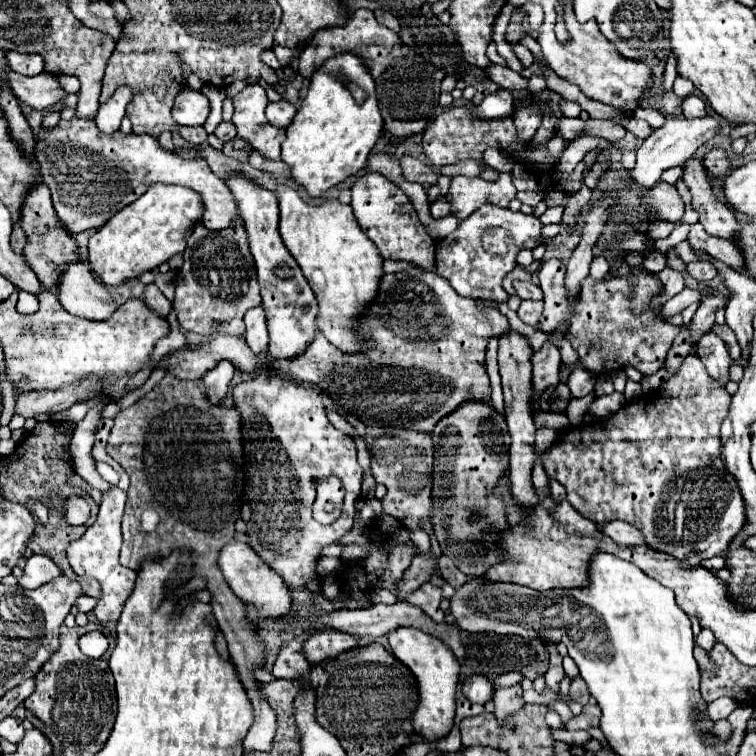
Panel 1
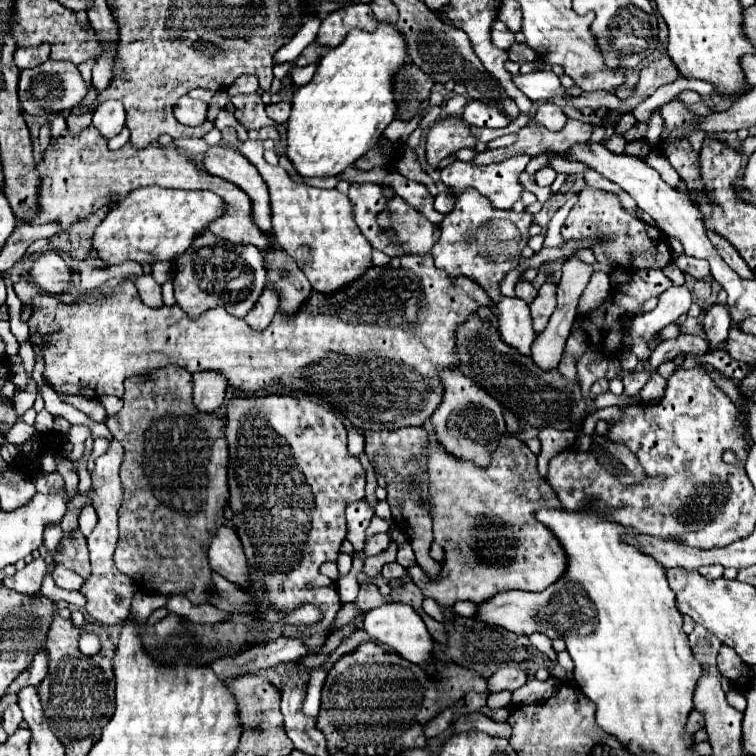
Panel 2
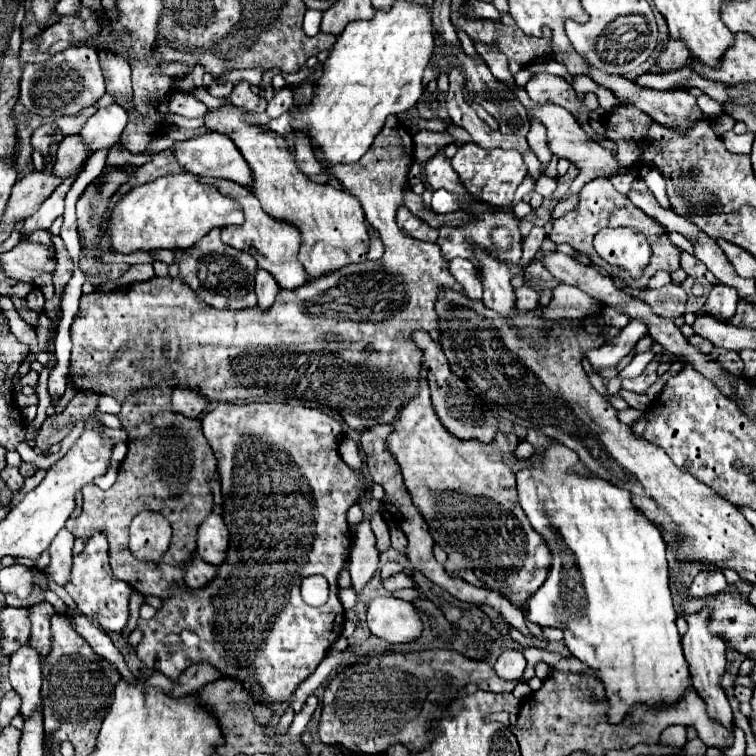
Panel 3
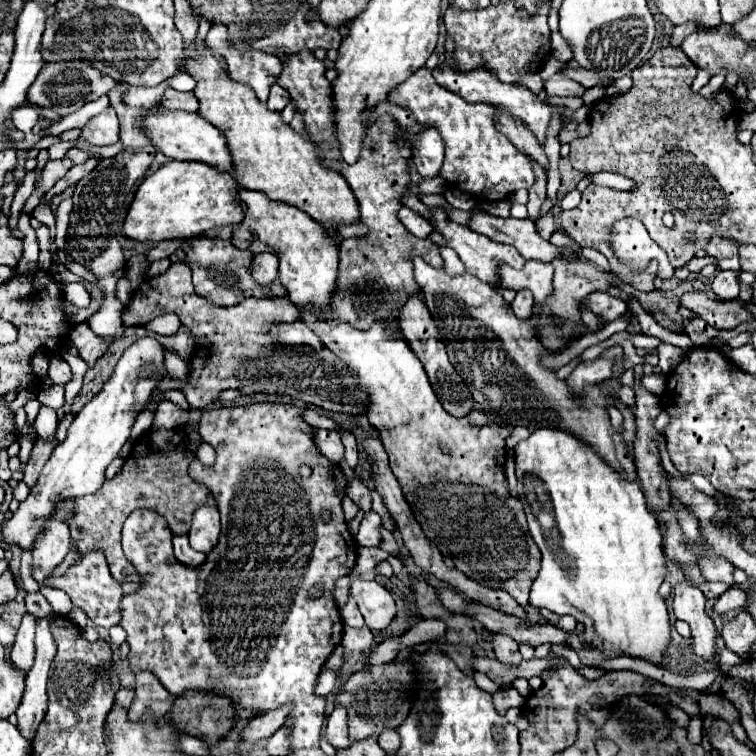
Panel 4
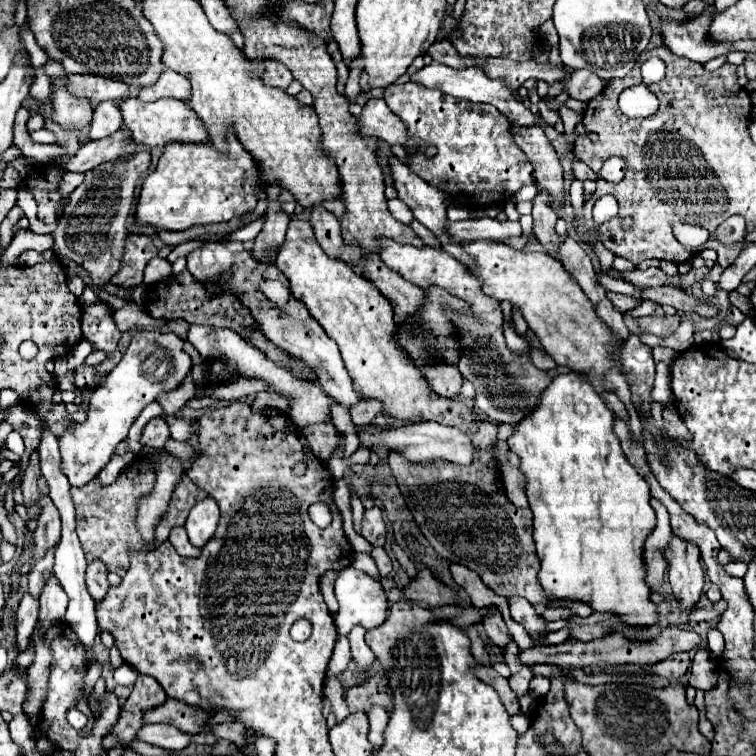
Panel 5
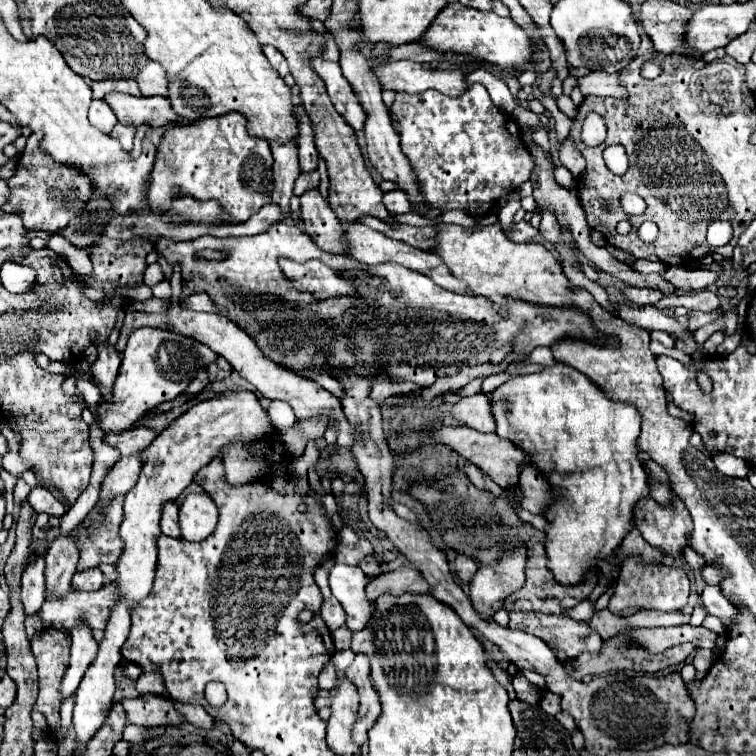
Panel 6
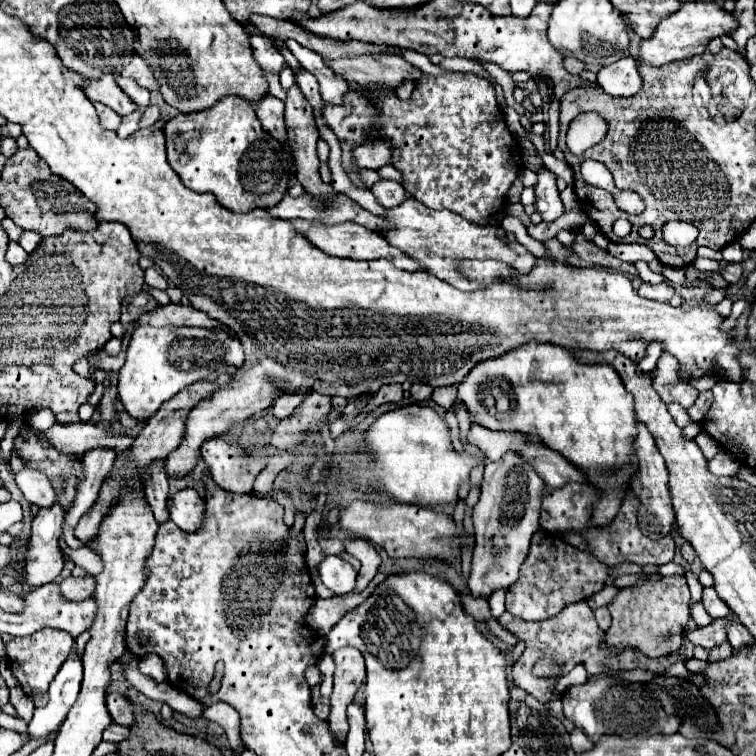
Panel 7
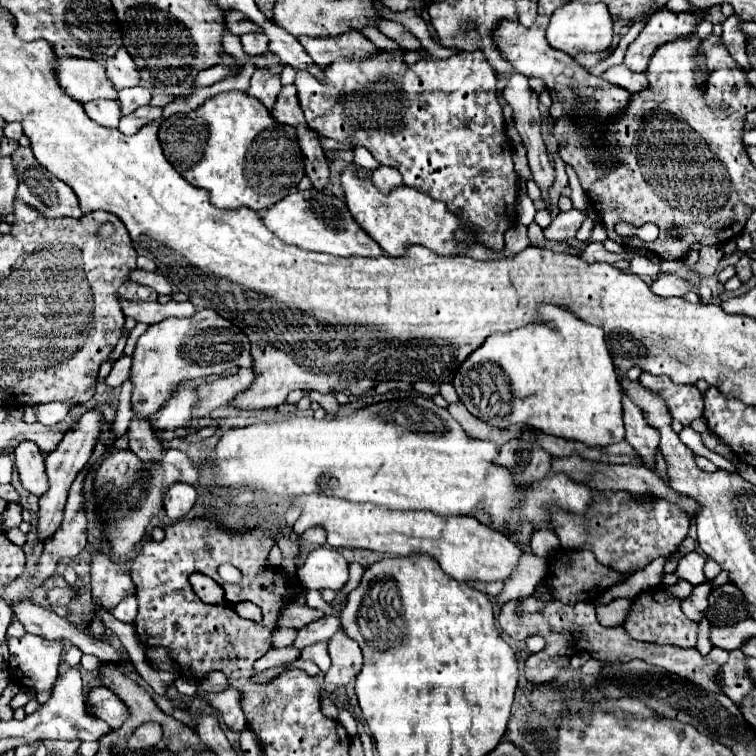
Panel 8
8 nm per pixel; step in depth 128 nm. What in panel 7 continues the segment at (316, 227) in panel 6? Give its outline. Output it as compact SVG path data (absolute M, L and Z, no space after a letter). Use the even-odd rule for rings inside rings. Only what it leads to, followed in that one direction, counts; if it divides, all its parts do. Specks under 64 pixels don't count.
M294 84L288 88L288 94L286 94L286 112L284 112L284 120L286 120L286 130L288 130L288 144L290 144L290 150L292 150L292 156L294 156L294 162L296 162L296 178L298 182L304 186L304 190L312 196L330 196L334 194L332 186L330 184L324 184L322 178L320 178L320 160L318 160L318 154L316 154L316 142L320 138L318 134L318 126L314 122L314 116L312 116L312 106L308 104L308 100L304 98L304 94L300 92L300 88Z

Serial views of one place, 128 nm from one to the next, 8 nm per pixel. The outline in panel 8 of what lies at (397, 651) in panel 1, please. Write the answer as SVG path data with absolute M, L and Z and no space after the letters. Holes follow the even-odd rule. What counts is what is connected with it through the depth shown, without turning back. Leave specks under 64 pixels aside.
M318 546L308 552L304 566L298 568L298 580L310 590L340 590L348 580L348 562L344 556L324 546Z

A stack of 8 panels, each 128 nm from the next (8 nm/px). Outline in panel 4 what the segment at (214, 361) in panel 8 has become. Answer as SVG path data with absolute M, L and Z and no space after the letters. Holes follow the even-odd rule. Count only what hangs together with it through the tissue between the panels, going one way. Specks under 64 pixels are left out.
M150 336L136 340L118 360L116 370L104 384L104 388L76 414L64 442L56 444L50 460L46 462L38 484L32 488L30 496L20 502L20 508L12 514L6 526L2 526L6 544L18 544L24 550L32 550L32 544L40 534L44 522L54 512L52 504L56 500L92 494L102 486L106 466L118 456L124 442L130 438L140 408L146 406L148 398L158 388L158 382L164 376L164 346Z

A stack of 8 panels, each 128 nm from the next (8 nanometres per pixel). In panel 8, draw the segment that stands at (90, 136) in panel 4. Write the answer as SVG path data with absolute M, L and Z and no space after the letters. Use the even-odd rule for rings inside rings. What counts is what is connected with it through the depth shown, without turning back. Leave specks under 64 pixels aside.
M92 100L84 104L88 118L98 122L100 126L118 126L120 120L120 106L116 100Z

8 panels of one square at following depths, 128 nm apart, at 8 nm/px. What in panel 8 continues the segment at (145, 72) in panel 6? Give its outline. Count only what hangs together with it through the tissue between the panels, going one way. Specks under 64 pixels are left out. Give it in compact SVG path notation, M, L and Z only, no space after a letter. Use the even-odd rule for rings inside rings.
M120 46L114 56L106 58L106 76L114 84L116 90L120 90L124 86L136 86L140 82L136 64L124 46Z

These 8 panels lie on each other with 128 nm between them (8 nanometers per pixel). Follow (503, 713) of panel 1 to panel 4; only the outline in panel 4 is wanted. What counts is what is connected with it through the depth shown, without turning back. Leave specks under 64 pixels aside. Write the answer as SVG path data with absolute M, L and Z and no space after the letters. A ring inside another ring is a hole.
M496 632L494 634L494 652L496 652L496 658L504 664L520 664L522 656L518 652L518 642L514 638L510 638L508 634L502 634L502 632Z

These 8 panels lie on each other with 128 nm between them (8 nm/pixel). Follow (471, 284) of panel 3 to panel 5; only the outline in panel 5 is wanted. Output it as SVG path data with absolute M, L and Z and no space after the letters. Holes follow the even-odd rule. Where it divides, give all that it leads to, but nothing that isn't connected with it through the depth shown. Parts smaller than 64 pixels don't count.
M412 220L412 222L410 222L410 228L424 240L426 246L430 246L430 248L440 248L440 242L436 240L436 236L434 236L428 228L424 228L418 220Z

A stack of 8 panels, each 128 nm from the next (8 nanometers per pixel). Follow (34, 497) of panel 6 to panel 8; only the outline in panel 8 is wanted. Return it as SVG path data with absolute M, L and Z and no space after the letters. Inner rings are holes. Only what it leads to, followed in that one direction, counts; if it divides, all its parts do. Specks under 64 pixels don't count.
M24 440L14 448L14 456L22 486L32 494L42 496L48 490L48 478L44 476L44 458L40 448L34 442Z

